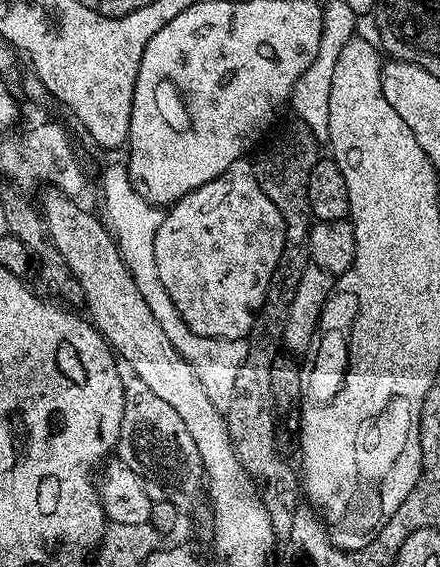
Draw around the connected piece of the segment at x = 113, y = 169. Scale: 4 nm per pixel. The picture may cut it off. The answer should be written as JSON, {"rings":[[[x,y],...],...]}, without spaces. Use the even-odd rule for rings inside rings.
{"rings":[[[123,164],[112,165],[104,173],[104,213],[103,220],[106,222],[111,234],[116,238],[116,246],[125,263],[128,264],[130,275],[142,291],[142,299],[146,299],[150,311],[154,311],[154,319],[166,331],[166,339],[174,343],[178,355],[194,367],[198,379],[202,379],[202,387],[206,395],[210,395],[210,401],[214,407],[221,411],[227,411],[230,401],[234,399],[234,379],[238,379],[240,364],[248,350],[243,340],[227,341],[217,337],[203,337],[186,325],[186,319],[178,315],[178,307],[174,307],[174,299],[162,287],[162,279],[158,279],[158,263],[154,259],[154,235],[158,227],[162,227],[165,210],[161,206],[153,205],[151,201],[142,199],[138,191],[134,191],[132,180],[128,177],[128,170]]]}

